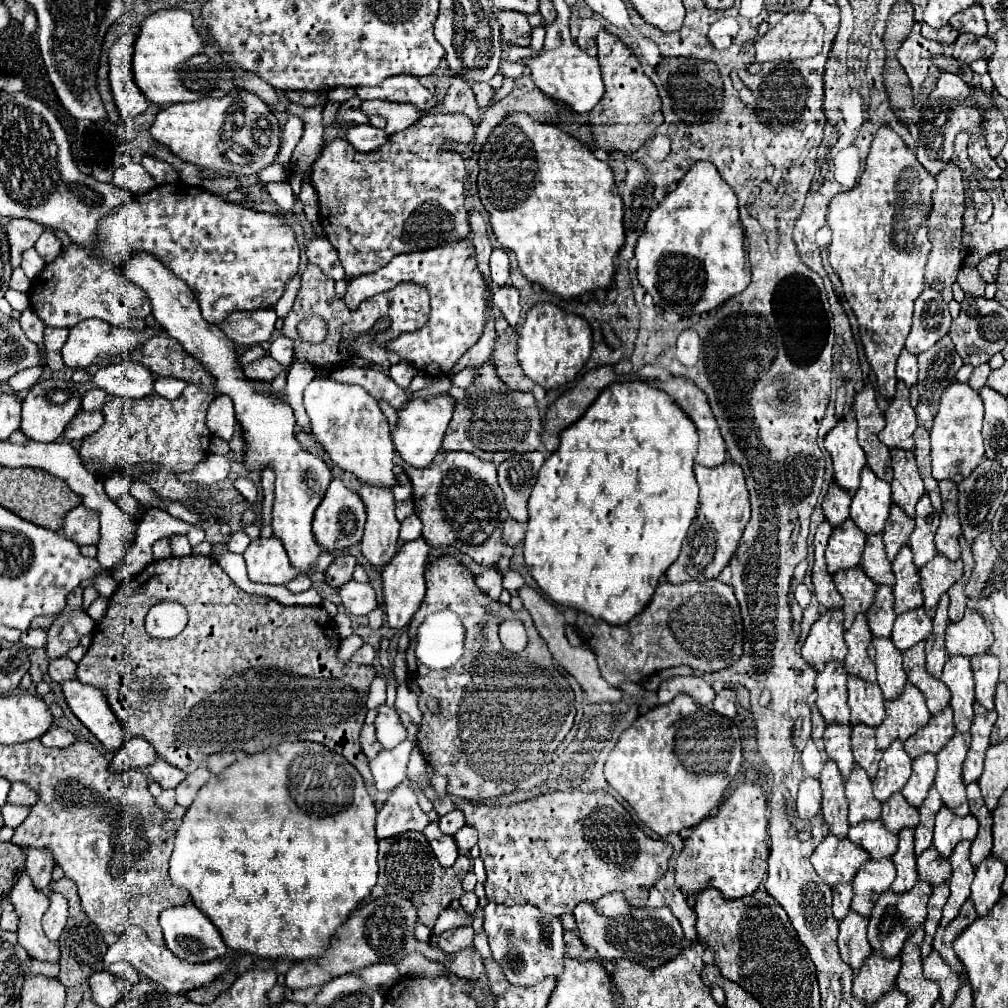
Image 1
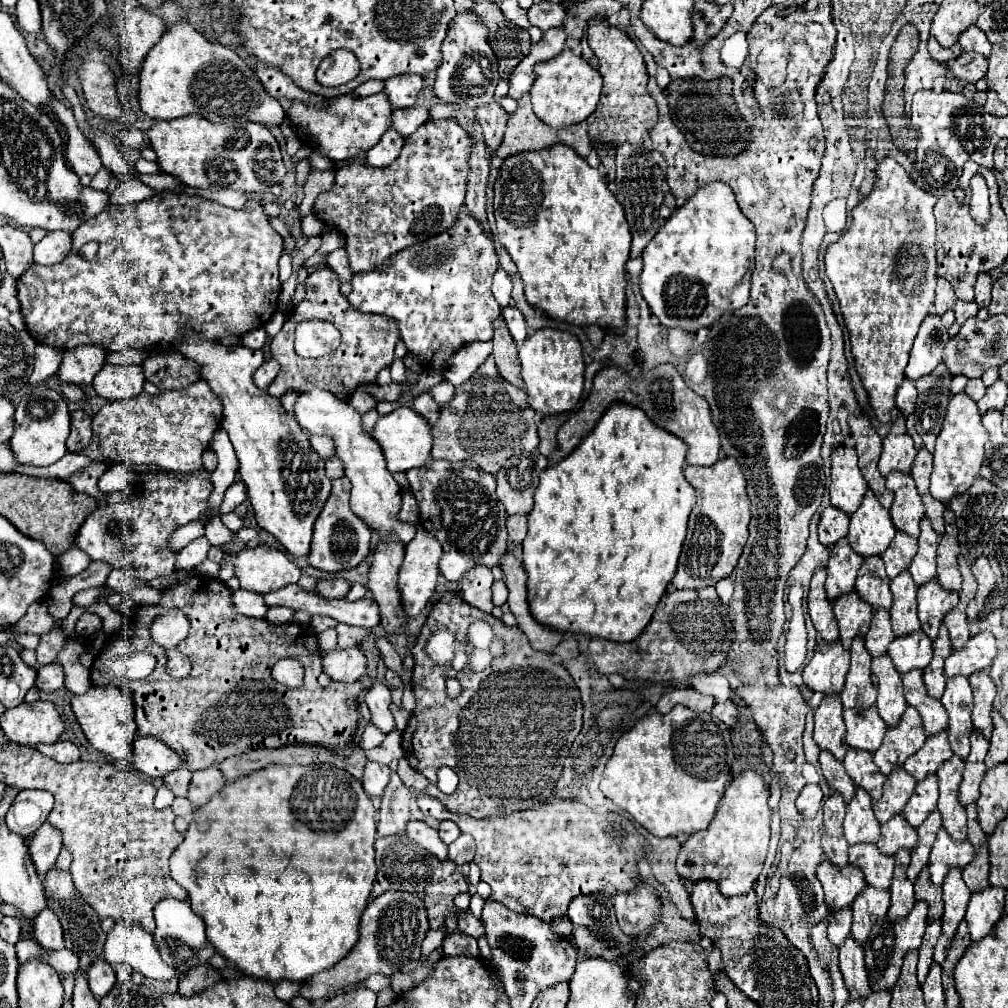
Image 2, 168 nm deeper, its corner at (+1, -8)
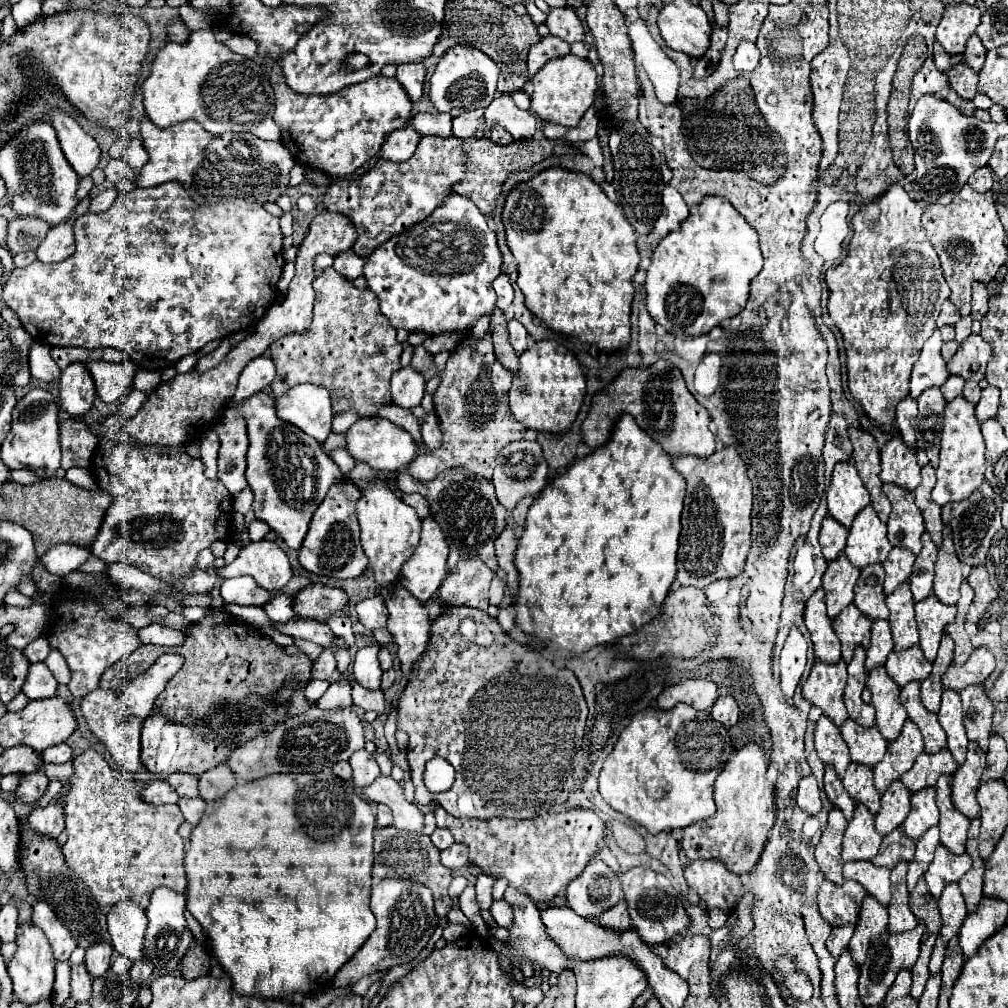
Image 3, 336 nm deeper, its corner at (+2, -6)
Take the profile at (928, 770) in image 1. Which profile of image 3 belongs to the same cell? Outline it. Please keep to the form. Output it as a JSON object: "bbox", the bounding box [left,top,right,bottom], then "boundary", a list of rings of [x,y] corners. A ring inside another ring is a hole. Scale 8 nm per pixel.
{"bbox":[901,786,939,840],"boundary":[[[931,786],[911,796],[911,812],[901,826],[909,838],[917,840],[927,828],[935,824],[939,824],[939,810],[935,804],[935,788]]]}

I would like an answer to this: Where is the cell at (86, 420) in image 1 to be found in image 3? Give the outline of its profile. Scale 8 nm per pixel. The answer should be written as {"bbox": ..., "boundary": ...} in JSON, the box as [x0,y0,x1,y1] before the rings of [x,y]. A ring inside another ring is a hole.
{"bbox":[61,418,99,468],"boundary":[[[73,418],[61,420],[61,468],[89,468],[97,446],[99,438],[87,422]]]}

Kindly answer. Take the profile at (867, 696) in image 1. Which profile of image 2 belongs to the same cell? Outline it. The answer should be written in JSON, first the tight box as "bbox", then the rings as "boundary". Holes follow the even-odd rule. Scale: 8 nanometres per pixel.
{"bbox":[844,708,888,752],"boundary":[[[876,708],[866,710],[844,710],[844,722],[846,722],[846,742],[852,748],[876,752],[884,740],[884,734],[888,726],[876,712]]]}

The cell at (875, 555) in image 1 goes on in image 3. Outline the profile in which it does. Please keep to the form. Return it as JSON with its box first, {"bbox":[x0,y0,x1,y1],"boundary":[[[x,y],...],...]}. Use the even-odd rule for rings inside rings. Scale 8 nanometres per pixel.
{"bbox":[855,564,889,620],"boundary":[[[869,564],[861,570],[861,576],[855,584],[855,606],[869,616],[871,620],[889,618],[889,608],[883,594],[885,570],[881,564]]]}

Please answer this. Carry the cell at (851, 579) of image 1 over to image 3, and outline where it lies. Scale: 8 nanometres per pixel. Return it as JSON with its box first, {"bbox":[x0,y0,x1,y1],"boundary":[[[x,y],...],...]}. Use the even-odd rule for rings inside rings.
{"bbox":[833,604,873,662],"boundary":[[[849,604],[847,608],[843,608],[839,612],[839,616],[833,620],[833,628],[835,634],[841,640],[843,646],[843,660],[849,662],[853,656],[855,646],[869,646],[869,630],[871,630],[873,620],[865,614],[861,614],[861,610],[855,604]]]}

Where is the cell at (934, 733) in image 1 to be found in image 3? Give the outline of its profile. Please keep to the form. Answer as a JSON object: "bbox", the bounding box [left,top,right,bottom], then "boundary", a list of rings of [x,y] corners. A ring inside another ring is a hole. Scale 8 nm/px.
{"bbox":[901,748,957,790],"boundary":[[[947,748],[935,752],[935,754],[919,754],[913,768],[901,776],[901,782],[911,790],[923,790],[925,786],[935,786],[937,778],[941,774],[953,774],[957,770],[957,762],[953,760],[951,752]]]}

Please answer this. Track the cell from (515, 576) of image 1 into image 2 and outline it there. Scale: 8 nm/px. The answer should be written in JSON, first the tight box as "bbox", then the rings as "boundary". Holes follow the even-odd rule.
{"bbox":[492,580,508,606],"boundary":[[[500,580],[500,582],[494,582],[492,584],[492,602],[496,604],[496,606],[504,606],[506,604],[506,596],[508,596],[508,592],[506,592],[506,584]]]}

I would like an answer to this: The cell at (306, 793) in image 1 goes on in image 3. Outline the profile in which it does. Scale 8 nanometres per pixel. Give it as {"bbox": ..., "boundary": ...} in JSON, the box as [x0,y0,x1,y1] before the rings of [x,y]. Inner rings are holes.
{"bbox":[183,770,375,998],"boundary":[[[323,770],[317,774],[297,774],[297,772],[269,774],[253,782],[237,784],[219,800],[207,802],[203,818],[191,832],[189,848],[183,860],[187,882],[189,882],[187,908],[193,914],[193,918],[201,924],[205,936],[209,938],[213,954],[219,958],[225,972],[229,972],[229,976],[233,978],[233,988],[237,990],[237,994],[281,998],[293,992],[315,994],[331,986],[329,980],[333,980],[335,972],[359,950],[359,946],[375,930],[375,916],[369,908],[371,868],[373,868],[373,832],[375,832],[375,816],[371,812],[371,806],[359,796],[353,782],[341,780],[331,770]]]}

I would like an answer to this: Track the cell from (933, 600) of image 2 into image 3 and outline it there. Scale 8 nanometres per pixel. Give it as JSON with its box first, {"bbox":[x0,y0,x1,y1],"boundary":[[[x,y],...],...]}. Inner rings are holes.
{"bbox":[915,594,957,662],"boundary":[[[933,594],[915,604],[915,620],[921,634],[919,646],[927,660],[933,662],[933,658],[937,656],[941,632],[949,622],[953,622],[955,614],[957,614],[957,606],[943,604]]]}

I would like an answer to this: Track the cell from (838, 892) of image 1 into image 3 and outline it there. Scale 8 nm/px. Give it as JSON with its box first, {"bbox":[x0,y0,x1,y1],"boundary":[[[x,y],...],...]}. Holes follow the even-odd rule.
{"bbox":[827,924,855,958],"boundary":[[[847,924],[847,926],[833,928],[831,936],[827,938],[827,950],[833,954],[833,958],[839,958],[841,950],[847,948],[853,932],[855,932],[855,924]]]}

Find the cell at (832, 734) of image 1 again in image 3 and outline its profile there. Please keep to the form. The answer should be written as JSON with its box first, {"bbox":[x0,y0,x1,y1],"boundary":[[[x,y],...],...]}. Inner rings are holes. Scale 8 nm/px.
{"bbox":[825,764,855,820],"boundary":[[[831,764],[825,766],[825,792],[827,792],[827,798],[831,800],[831,804],[835,804],[839,810],[843,810],[845,818],[849,820],[855,810],[855,800],[847,794],[841,778],[833,772]]]}

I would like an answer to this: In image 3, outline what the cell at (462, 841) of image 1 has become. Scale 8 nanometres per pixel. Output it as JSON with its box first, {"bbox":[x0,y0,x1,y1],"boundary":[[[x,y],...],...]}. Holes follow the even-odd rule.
{"bbox":[441,842,469,870],"boundary":[[[455,842],[453,846],[449,846],[447,850],[441,852],[441,862],[443,862],[443,866],[447,866],[451,870],[459,870],[459,868],[467,866],[469,864],[469,850],[467,850],[467,846]]]}

